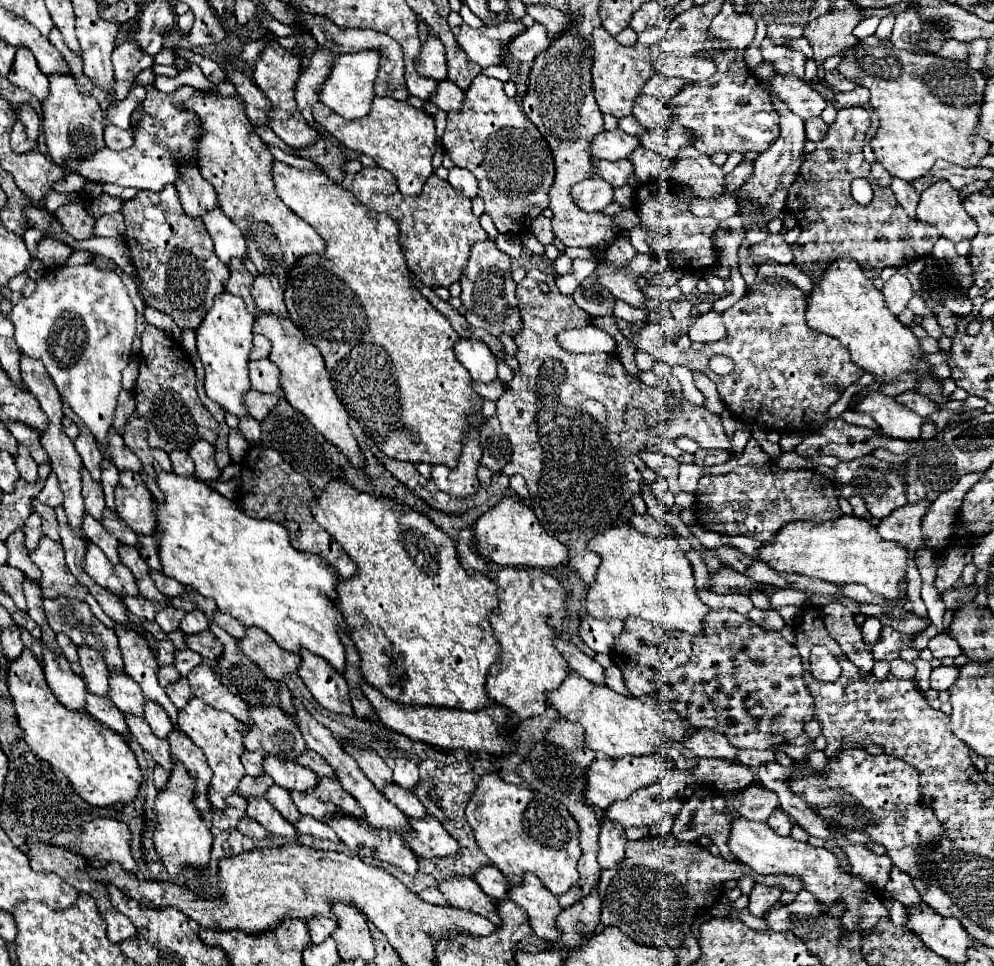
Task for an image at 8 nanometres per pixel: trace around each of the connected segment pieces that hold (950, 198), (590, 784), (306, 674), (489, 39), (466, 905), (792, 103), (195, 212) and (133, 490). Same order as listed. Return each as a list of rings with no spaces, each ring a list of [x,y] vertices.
[[[947,180],[931,184],[921,194],[917,218],[937,226],[939,234],[951,242],[973,238],[977,234],[977,224],[973,224],[973,220],[967,216],[959,192]]]
[[[631,756],[627,760],[595,760],[587,768],[583,800],[585,800],[585,804],[589,804],[593,808],[603,810],[609,804],[613,804],[615,800],[629,798],[631,792],[635,792],[637,788],[643,788],[643,786],[659,780],[665,774],[665,770],[669,770],[669,768],[673,768],[673,760],[665,758],[665,756]]]
[[[301,652],[301,658],[303,662],[297,674],[305,682],[313,698],[331,712],[353,714],[345,678],[333,666],[329,666],[327,660],[321,660],[321,656],[313,656],[311,652]]]
[[[447,18],[449,26],[457,38],[457,44],[467,52],[469,60],[487,66],[505,66],[507,64],[507,48],[509,44],[525,32],[525,24],[521,20],[505,20],[499,26],[485,26],[481,30],[469,28],[463,18]]]
[[[473,878],[449,880],[449,884],[439,884],[439,890],[449,898],[449,902],[455,908],[481,914],[487,920],[491,920],[495,926],[501,926],[501,918],[497,914],[497,904],[481,890],[481,886]]]
[[[773,76],[771,82],[773,92],[789,106],[789,110],[803,120],[809,120],[813,116],[821,116],[827,102],[817,90],[811,90],[811,86],[805,80],[799,80],[795,76]]]
[[[185,166],[185,180],[177,184],[177,190],[185,214],[193,220],[201,220],[205,212],[219,208],[215,188],[197,172],[197,168]]]
[[[121,470],[121,480],[115,490],[119,518],[137,534],[151,536],[157,528],[155,502],[141,476]]]

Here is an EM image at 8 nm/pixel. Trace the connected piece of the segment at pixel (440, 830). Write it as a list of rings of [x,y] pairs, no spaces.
[[[429,814],[429,820],[409,820],[413,834],[407,836],[407,844],[413,848],[413,852],[421,858],[445,858],[445,856],[455,856],[459,854],[459,844],[455,838],[451,838],[451,834],[439,824],[439,820],[435,816]]]

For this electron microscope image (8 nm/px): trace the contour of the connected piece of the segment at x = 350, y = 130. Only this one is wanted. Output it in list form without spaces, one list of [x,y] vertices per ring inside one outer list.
[[[375,96],[371,112],[361,120],[345,120],[323,102],[313,106],[313,118],[347,148],[371,156],[379,168],[389,170],[397,178],[397,186],[403,196],[419,196],[425,180],[433,174],[431,158],[435,154],[437,136],[435,120],[425,110],[413,108],[411,104],[399,102],[395,98]]]

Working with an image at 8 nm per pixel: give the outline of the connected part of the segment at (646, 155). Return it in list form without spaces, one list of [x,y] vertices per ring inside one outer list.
[[[643,146],[637,148],[637,152],[633,152],[633,156],[629,156],[631,164],[635,166],[635,176],[645,184],[649,180],[659,178],[659,174],[669,168],[673,164],[673,160],[669,158],[661,158],[657,152],[647,150]]]

